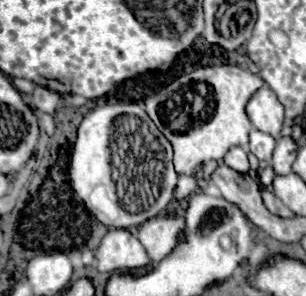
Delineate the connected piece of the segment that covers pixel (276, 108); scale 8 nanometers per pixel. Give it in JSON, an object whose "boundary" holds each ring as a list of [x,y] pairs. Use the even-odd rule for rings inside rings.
{"boundary":[[[268,85],[260,87],[252,95],[246,111],[256,129],[270,133],[272,137],[280,135],[280,129],[284,123],[284,105],[278,101],[272,89],[268,89]]]}

